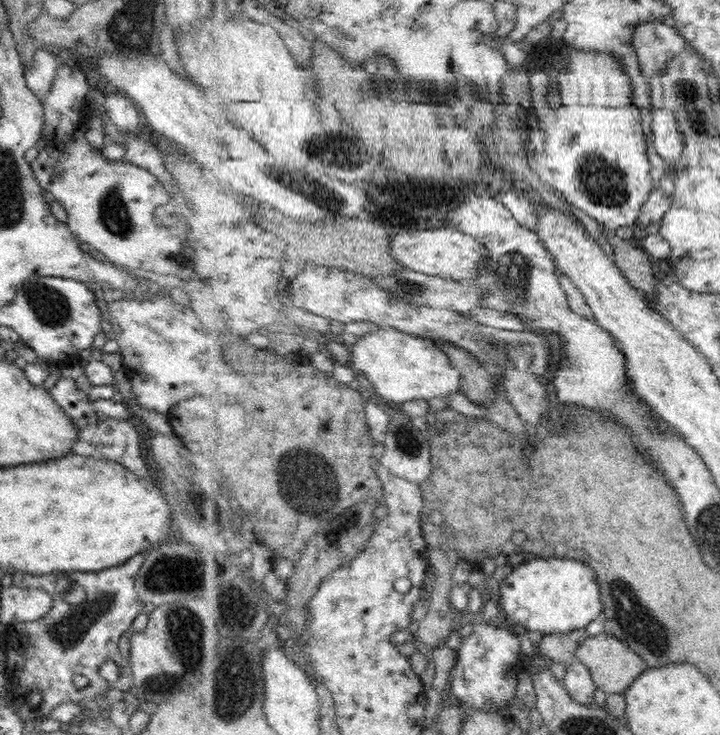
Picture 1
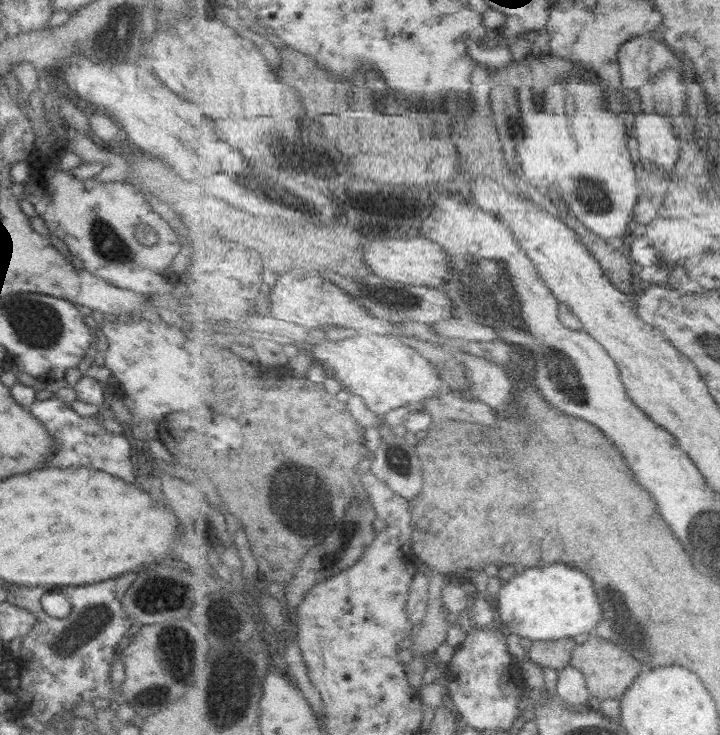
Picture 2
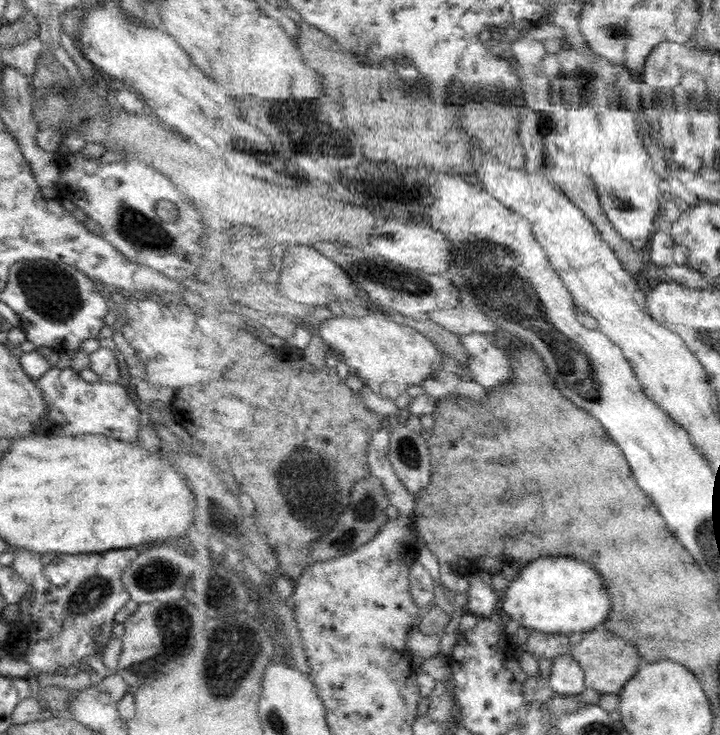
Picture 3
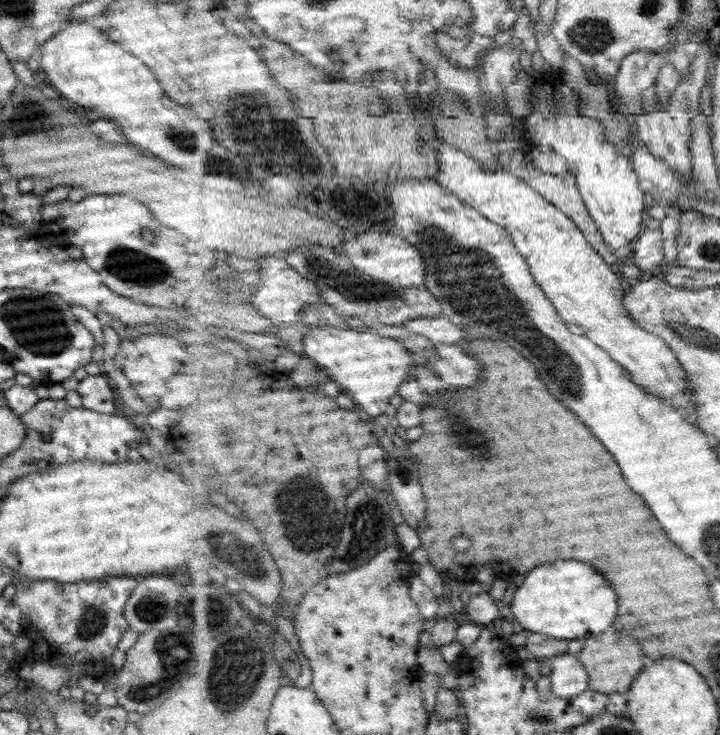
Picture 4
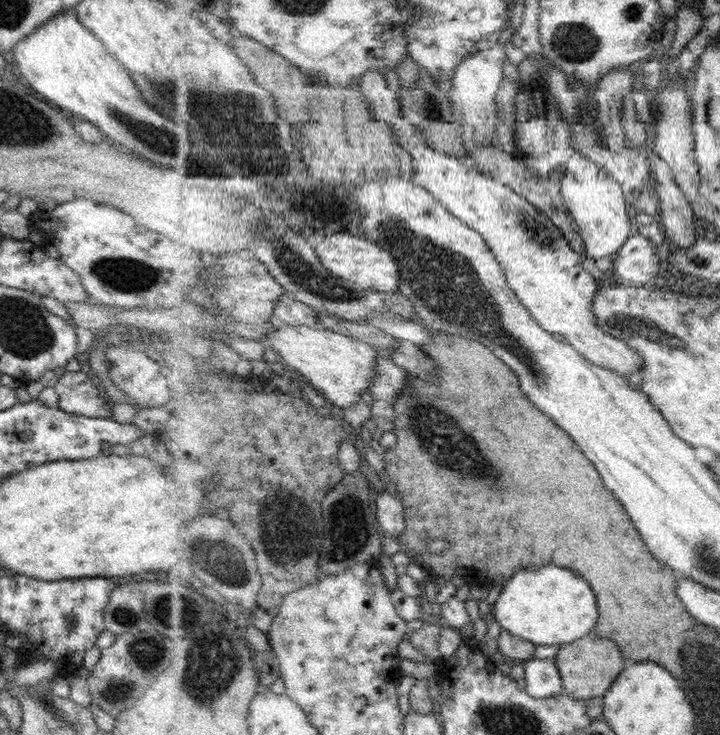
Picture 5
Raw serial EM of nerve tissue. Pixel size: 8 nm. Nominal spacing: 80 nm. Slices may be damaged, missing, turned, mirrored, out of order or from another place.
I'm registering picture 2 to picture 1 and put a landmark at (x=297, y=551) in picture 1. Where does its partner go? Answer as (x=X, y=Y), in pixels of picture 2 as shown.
(x=287, y=564)

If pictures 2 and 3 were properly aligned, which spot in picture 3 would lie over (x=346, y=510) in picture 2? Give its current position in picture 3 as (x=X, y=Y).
(x=351, y=494)

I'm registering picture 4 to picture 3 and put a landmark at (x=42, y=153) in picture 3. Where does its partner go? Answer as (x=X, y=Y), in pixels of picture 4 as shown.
(x=20, y=185)

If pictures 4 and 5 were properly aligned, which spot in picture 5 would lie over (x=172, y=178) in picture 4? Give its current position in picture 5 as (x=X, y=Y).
(x=153, y=179)

